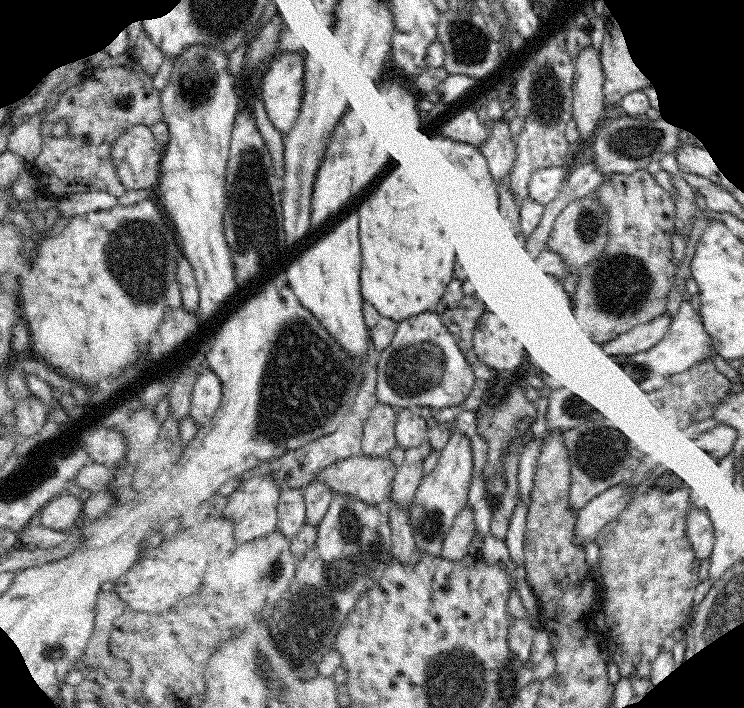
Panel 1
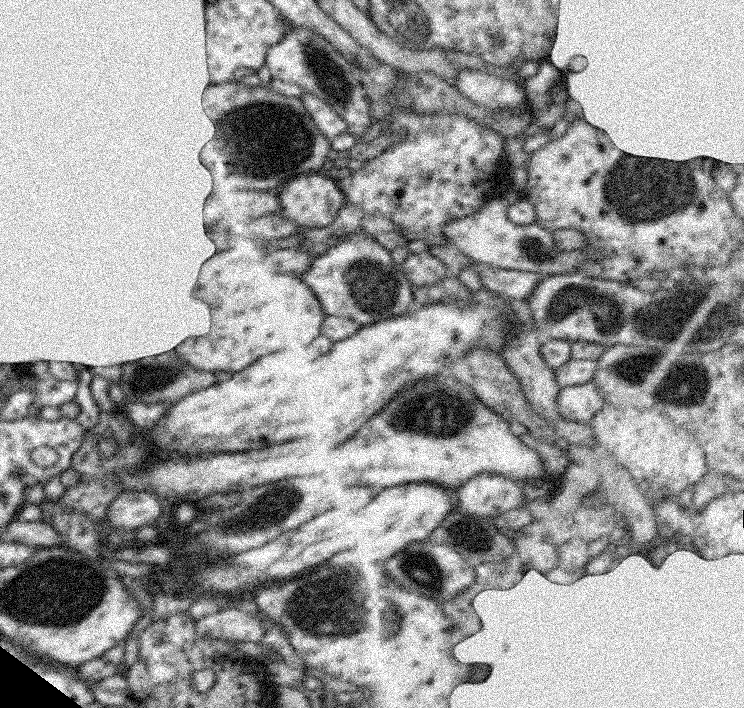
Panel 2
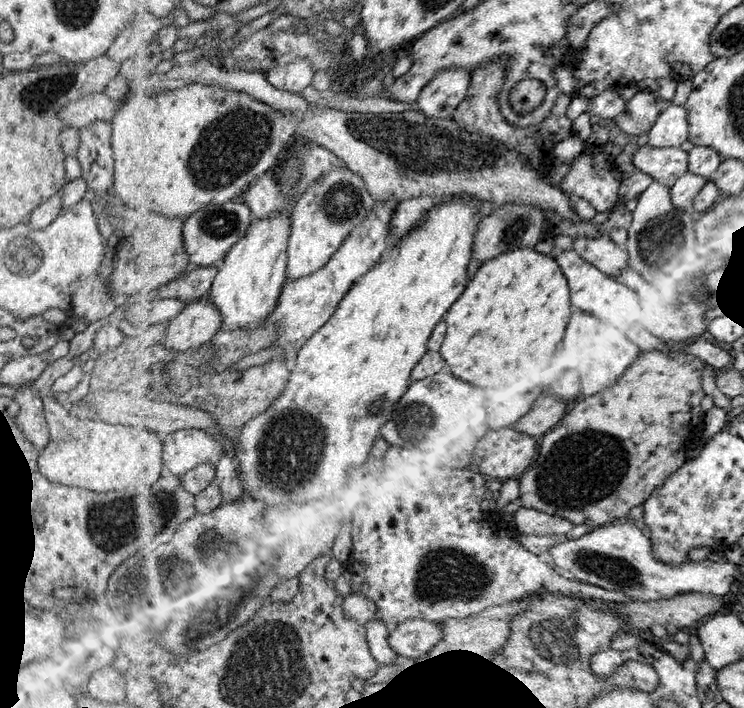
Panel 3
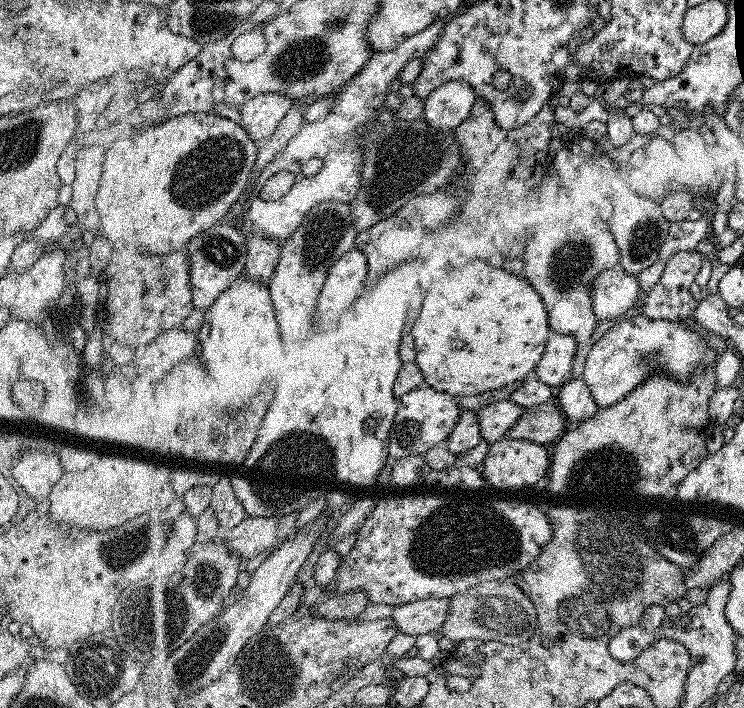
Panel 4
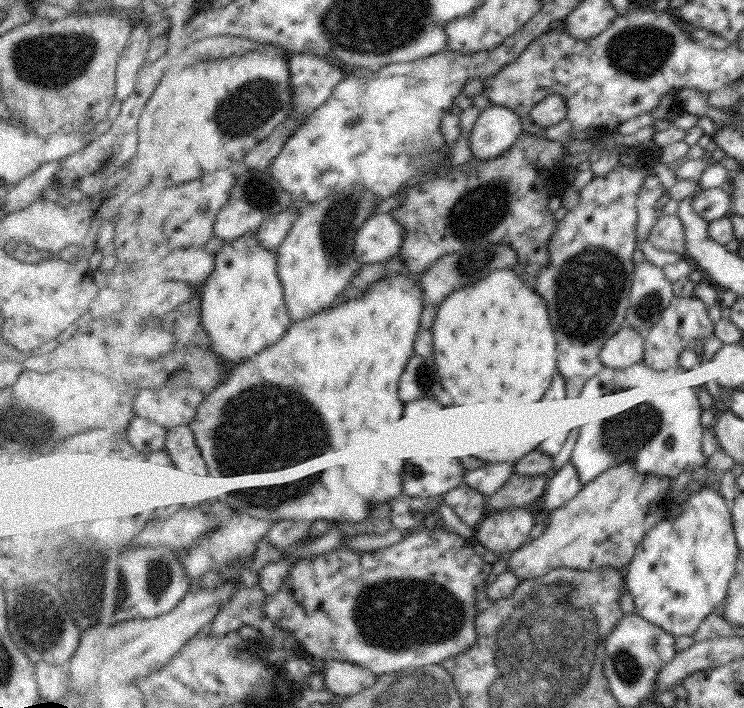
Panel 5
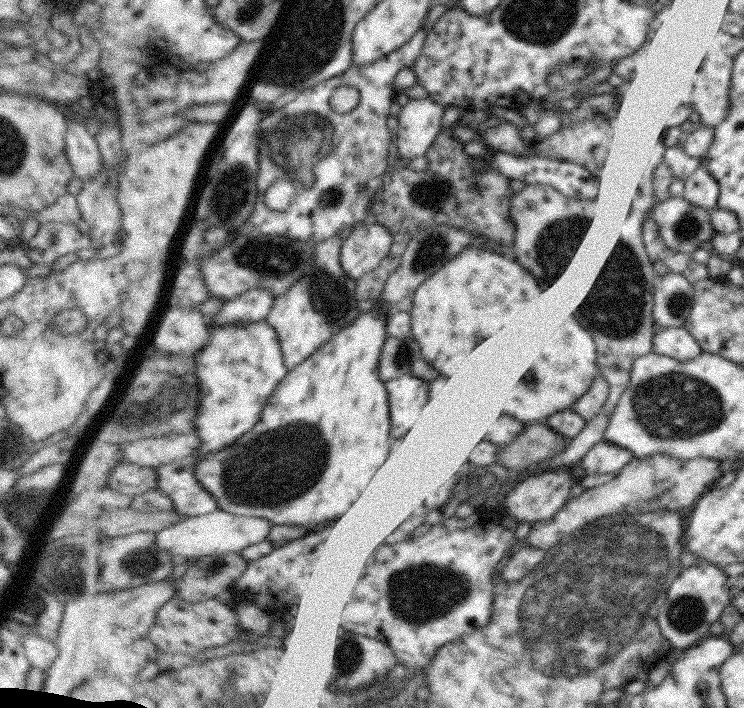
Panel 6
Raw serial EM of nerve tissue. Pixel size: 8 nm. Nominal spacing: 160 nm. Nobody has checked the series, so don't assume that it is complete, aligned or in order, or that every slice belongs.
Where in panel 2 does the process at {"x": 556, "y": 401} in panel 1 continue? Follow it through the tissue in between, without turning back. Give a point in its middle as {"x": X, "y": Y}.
{"x": 305, "y": 58}

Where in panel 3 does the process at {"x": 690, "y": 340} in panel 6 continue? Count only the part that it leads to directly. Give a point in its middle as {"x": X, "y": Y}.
{"x": 590, "y": 291}

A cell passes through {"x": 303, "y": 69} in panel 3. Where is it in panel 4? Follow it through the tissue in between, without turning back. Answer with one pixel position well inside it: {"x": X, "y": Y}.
{"x": 261, "y": 117}

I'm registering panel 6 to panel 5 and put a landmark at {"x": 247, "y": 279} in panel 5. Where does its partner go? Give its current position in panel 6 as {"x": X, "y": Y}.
{"x": 236, "y": 325}

